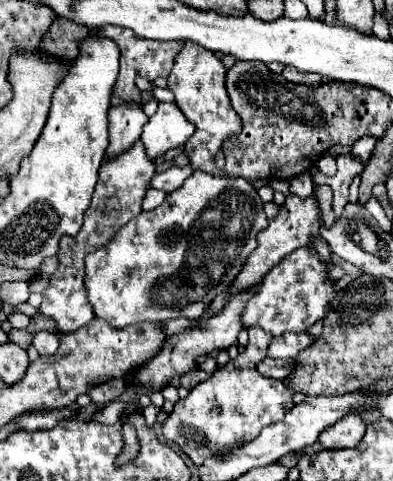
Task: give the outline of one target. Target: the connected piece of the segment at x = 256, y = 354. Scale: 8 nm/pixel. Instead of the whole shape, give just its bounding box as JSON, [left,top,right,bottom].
[162,327,294,465]

